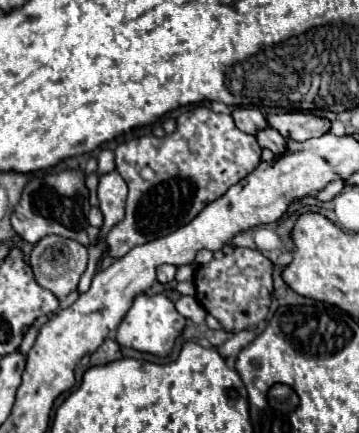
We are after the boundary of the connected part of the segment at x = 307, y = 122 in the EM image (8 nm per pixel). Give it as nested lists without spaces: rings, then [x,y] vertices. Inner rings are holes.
[[[284,113],[284,115],[268,115],[268,125],[280,131],[286,139],[306,141],[312,137],[320,137],[330,131],[330,121],[310,115],[310,113]]]

